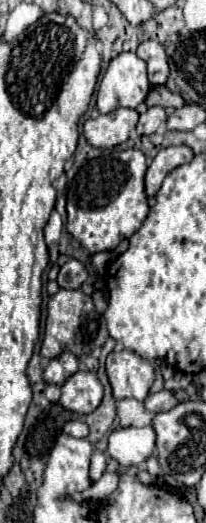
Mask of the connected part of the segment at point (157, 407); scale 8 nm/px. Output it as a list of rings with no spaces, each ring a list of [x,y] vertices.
[[[159,391],[159,393],[153,393],[147,397],[145,401],[145,409],[151,411],[151,413],[159,413],[159,411],[169,411],[171,407],[175,407],[179,403],[177,395],[173,391]]]

